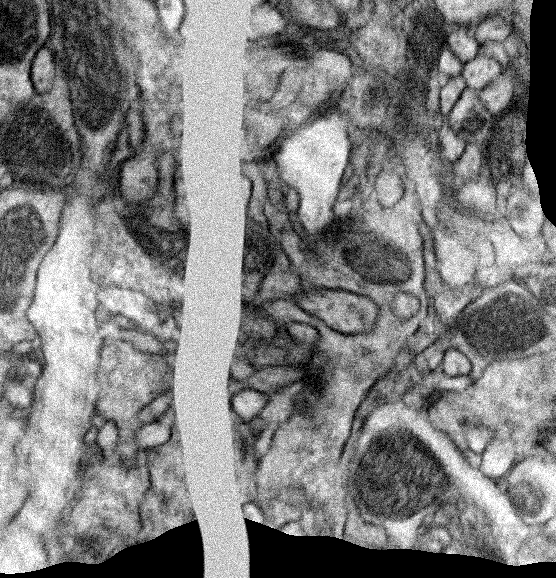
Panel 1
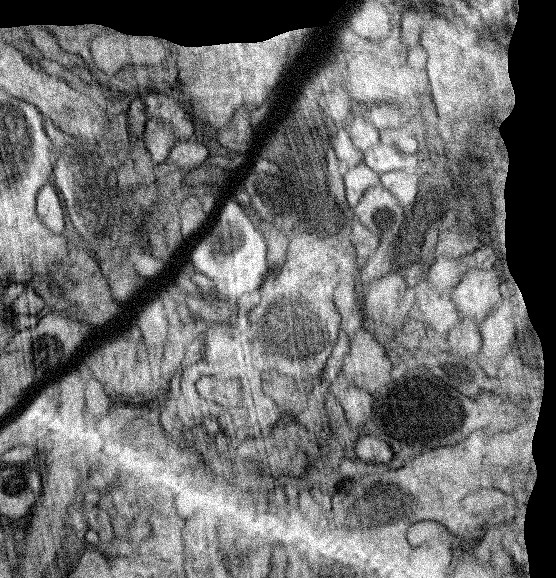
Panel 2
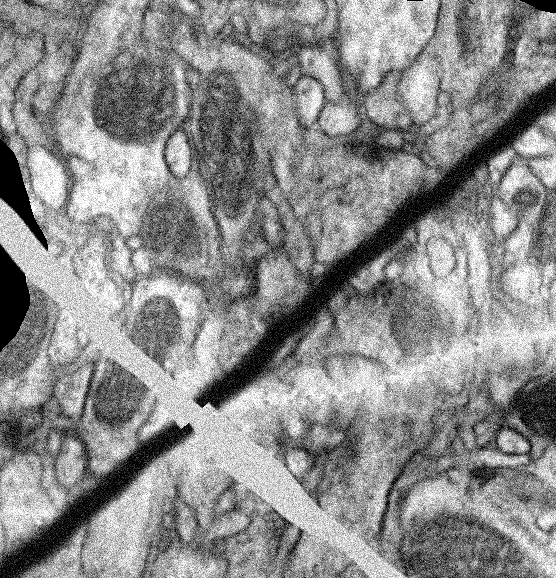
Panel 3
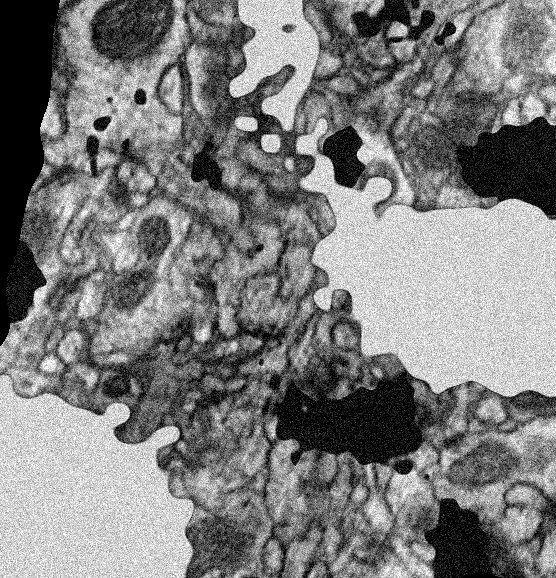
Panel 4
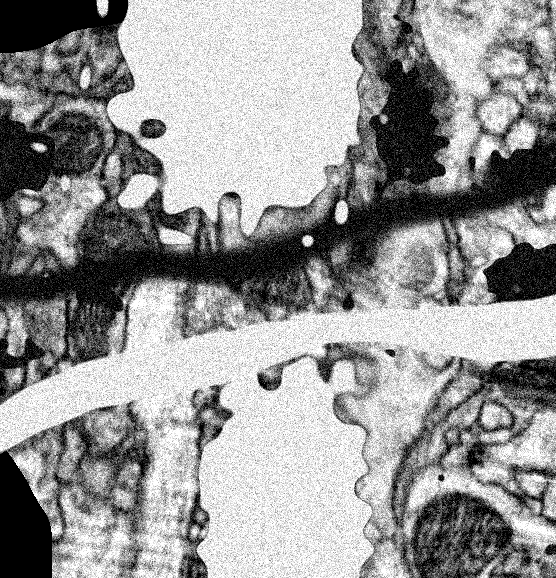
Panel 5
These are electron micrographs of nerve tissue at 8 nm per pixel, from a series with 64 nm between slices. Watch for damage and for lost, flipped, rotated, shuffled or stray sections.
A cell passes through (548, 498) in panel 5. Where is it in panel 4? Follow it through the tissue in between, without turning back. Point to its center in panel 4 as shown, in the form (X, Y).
(518, 525)

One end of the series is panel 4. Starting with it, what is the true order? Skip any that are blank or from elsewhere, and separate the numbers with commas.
4, 2, 3, 1, 5

